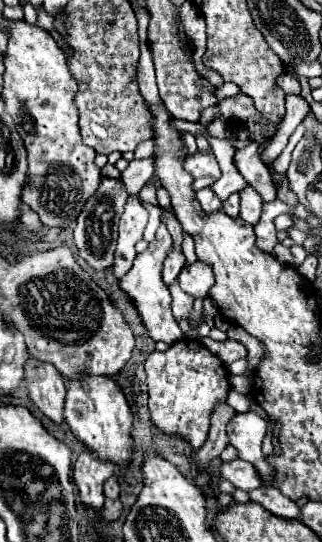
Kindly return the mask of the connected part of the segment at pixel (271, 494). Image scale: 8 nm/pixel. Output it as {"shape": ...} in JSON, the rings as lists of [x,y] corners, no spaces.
{"shape":[[[260,486],[258,490],[250,492],[250,500],[258,502],[260,506],[264,506],[268,512],[272,512],[278,518],[286,518],[286,520],[294,520],[298,518],[300,508],[296,506],[294,500],[286,498],[284,494],[280,494],[278,488],[266,488]]]}

